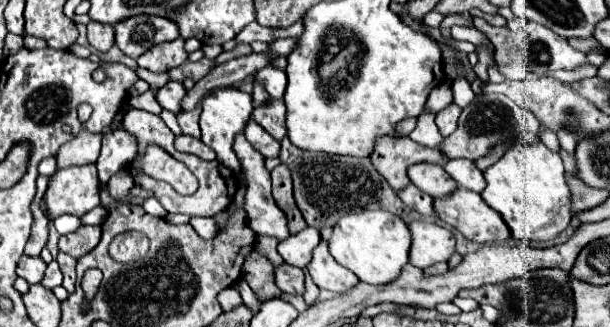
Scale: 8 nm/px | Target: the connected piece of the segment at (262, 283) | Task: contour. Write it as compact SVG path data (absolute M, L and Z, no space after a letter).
M253 250L243 264L243 278L247 280L247 284L251 286L251 290L255 290L257 298L276 298L281 295L281 291L276 284L271 282L271 274L273 274L273 264L261 256L257 250Z

